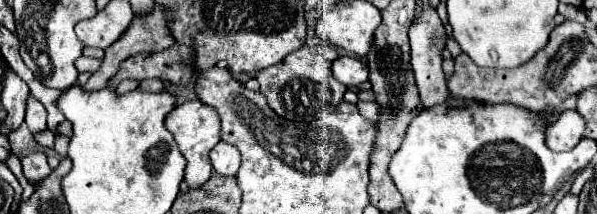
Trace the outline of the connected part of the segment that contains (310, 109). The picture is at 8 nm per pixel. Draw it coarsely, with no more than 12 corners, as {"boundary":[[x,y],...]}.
{"boundary":[[329,43],[301,47],[257,73],[283,119],[313,121],[347,91]]}

